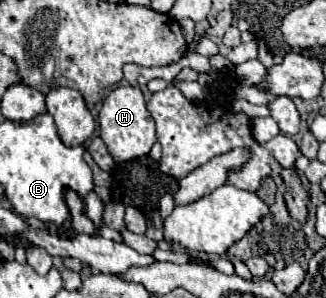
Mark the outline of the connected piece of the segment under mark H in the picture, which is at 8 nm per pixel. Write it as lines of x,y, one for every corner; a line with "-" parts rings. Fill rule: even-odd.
123,85
123,87
113,89
103,101
103,109
99,113
99,125
101,125
101,139
105,141
111,157
117,163
147,155
151,151
153,143
157,141
155,121
145,107
145,99
143,99
143,93
139,87

